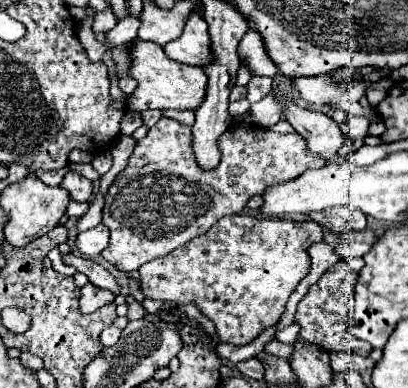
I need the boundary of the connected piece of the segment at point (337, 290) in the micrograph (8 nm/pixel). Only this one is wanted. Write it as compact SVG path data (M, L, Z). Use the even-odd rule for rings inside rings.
M340 258L334 266L330 266L322 274L322 278L316 284L310 286L308 294L298 302L298 310L294 316L294 320L300 324L300 334L298 334L300 340L318 344L326 352L350 350L360 356L368 356L372 352L372 346L360 338L354 338L354 334L350 334L350 326L348 326L352 294L358 284L358 274L360 274L362 266L364 266L362 258Z

